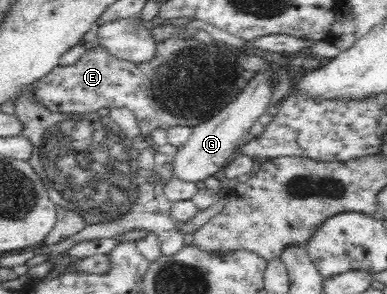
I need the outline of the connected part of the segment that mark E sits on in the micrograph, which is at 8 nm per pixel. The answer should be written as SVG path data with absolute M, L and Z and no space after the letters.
M198 37L189 39L164 39L157 42L157 55L155 59L147 63L130 63L111 55L105 48L94 42L91 49L87 49L81 58L74 65L61 67L57 65L49 73L42 75L32 83L34 95L49 111L59 113L89 113L97 112L101 107L130 109L137 118L140 133L150 135L153 129L169 129L169 127L183 125L194 127L200 122L219 113L223 107L235 99L239 87L235 85L237 81L237 71L235 65L217 49L217 44L206 45Z

